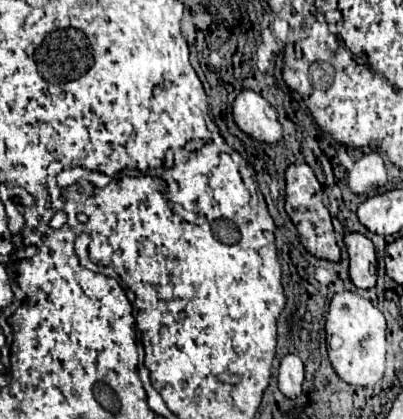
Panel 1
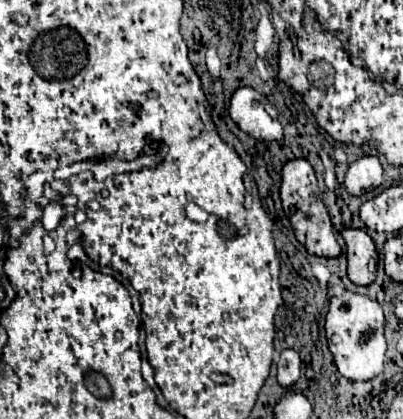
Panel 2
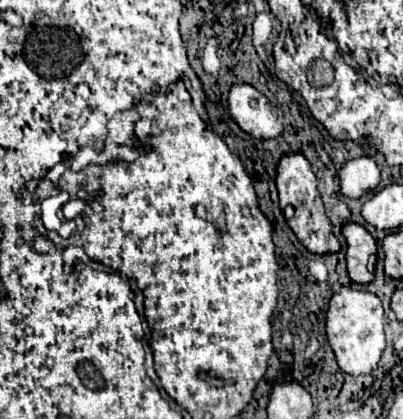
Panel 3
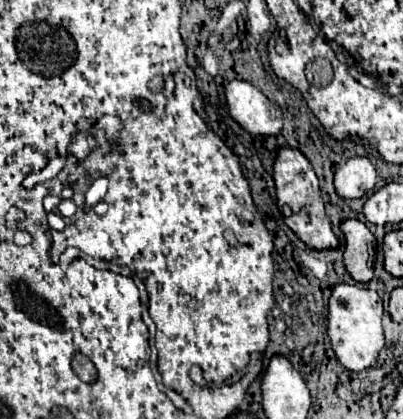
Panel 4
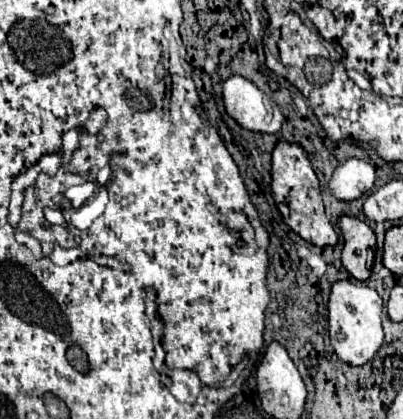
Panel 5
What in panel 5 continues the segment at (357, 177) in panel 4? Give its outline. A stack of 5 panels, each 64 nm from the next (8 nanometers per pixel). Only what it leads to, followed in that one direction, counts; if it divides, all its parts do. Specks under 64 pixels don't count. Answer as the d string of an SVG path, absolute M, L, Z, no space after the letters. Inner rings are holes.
M348 158L344 164L340 164L330 180L332 194L338 200L356 200L362 194L370 192L376 182L374 168L360 158Z

